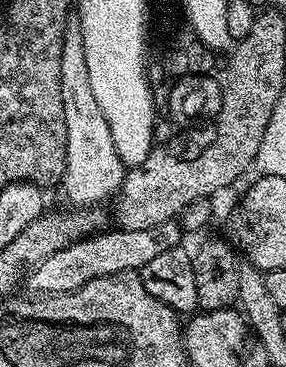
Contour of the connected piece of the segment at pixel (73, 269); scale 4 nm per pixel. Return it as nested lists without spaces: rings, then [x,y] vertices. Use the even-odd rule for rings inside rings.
[[[174,219],[165,221],[161,225],[153,225],[153,229],[129,229],[128,231],[122,229],[114,230],[115,231],[109,231],[105,235],[99,235],[97,237],[92,236],[80,238],[78,241],[68,245],[65,249],[61,249],[57,253],[53,253],[53,257],[48,257],[46,261],[41,261],[41,265],[37,265],[37,269],[33,269],[27,275],[27,278],[25,280],[25,287],[28,287],[28,289],[31,290],[28,292],[38,293],[40,296],[64,295],[65,293],[69,293],[70,291],[76,291],[77,289],[81,289],[81,285],[85,285],[86,283],[88,283],[89,281],[93,281],[97,277],[105,277],[106,275],[116,275],[117,273],[121,273],[122,271],[133,271],[137,273],[139,270],[141,270],[142,267],[144,267],[145,265],[149,265],[149,261],[153,261],[153,257],[158,257],[158,255],[160,255],[161,253],[165,253],[165,249],[173,249],[174,247],[180,246],[182,239],[179,238],[184,238],[185,235],[182,226],[180,226],[180,224]]]

